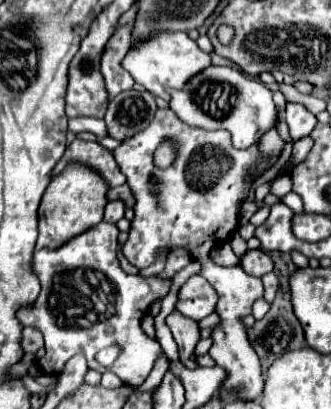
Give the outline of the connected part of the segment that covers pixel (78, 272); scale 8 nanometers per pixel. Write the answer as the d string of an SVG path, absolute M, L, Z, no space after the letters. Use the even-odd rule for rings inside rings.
M100 222L94 228L86 230L84 234L76 236L74 240L68 240L58 250L36 250L32 254L32 272L36 272L42 290L36 298L36 304L32 304L32 308L20 308L18 316L20 316L22 326L32 326L32 328L40 330L44 336L46 354L38 360L38 368L44 374L58 376L64 370L64 364L68 362L68 358L72 358L78 350L86 354L88 366L92 370L96 370L100 374L110 370L124 384L130 384L130 386L140 386L148 378L148 374L152 372L156 358L162 354L162 346L156 338L150 338L144 334L144 330L140 328L140 320L148 314L148 306L154 300L168 294L170 280L160 280L154 276L144 278L138 274L126 274L118 264L116 246L118 246L118 228L114 224ZM76 314L82 316L82 322L86 324L86 328L76 326ZM112 344L118 344L122 348L122 354L118 356L118 360L110 368L104 368L94 360L94 356L98 350L112 346Z

